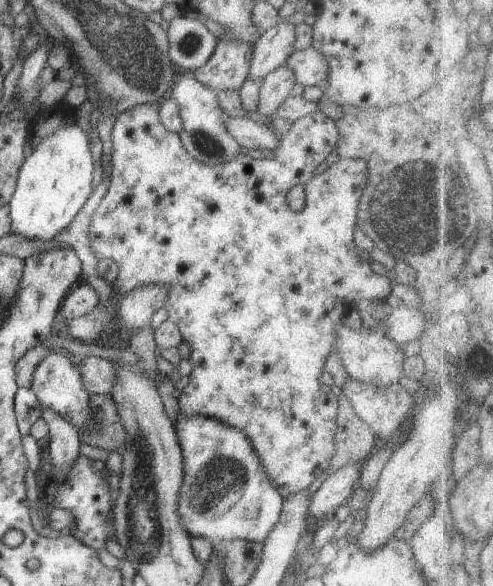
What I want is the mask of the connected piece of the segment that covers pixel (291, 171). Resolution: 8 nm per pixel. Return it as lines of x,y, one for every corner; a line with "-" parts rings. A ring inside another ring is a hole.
145,103
121,114
114,120
111,131
112,151
110,158
110,184
105,196
95,209
92,223
89,229
90,245
92,251
99,259
111,258
117,262
120,270
117,279
111,284
113,290
105,302
101,302
91,312
81,318
67,322
63,333
86,343
103,343
117,327
115,310
120,298
133,289
147,285
163,285
168,290
168,299
165,308
168,310
168,318
171,319
180,330
182,340
187,342
191,355
192,371
190,382
182,389
182,395
177,398
180,413
185,416
205,415
210,416
226,425
242,430
252,442
254,451
266,470
267,476
278,488
286,499
303,489
313,489
316,478
322,475
330,466
332,456
335,456
335,433
337,430
338,401
333,394
321,386
319,376
323,374
323,366
328,354
337,350
342,364
350,377
366,383
378,385
394,385
399,382
402,375
420,364
420,357
409,348
403,347
386,334
384,321
380,321
370,329
361,326
358,329
346,327
341,318
353,307
356,300
381,299
386,300
394,290
394,282
386,276
378,275
371,269
371,260
365,260
361,251
353,240
355,228
359,227
358,215
360,197
364,193
368,183
368,164
365,159
348,159
341,157
333,163
325,172
315,175
315,168
323,164
339,140
339,131
336,121
327,117
318,108
311,114
302,116
296,120
288,132
280,135
280,145
275,152
266,154
264,158
253,158
247,155
237,155
220,167
203,164
196,161
183,146
179,133
171,132
160,119
158,110
160,103
-
295,185
304,185
306,199
303,209
299,212
291,210
287,204
286,196

